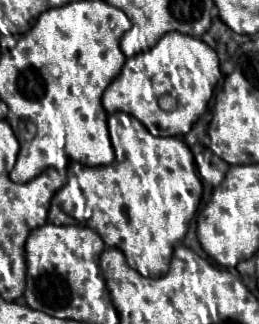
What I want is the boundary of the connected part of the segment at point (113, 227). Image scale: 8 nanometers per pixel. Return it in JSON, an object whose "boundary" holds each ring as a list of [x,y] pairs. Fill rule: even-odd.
{"boundary":[[[124,112],[110,115],[107,124],[116,152],[114,162],[98,167],[71,162],[64,188],[50,202],[48,220],[52,224],[88,222],[106,246],[124,252],[130,267],[142,276],[158,278],[168,272],[174,244],[184,238],[198,210],[202,182],[196,174],[194,156],[184,140],[152,136],[136,118]]]}

